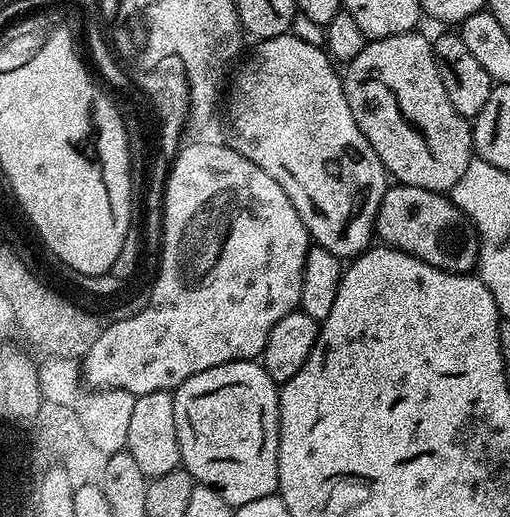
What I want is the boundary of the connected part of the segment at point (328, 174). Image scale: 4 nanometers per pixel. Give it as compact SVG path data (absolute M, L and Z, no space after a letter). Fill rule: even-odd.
M292 33L261 39L254 45L255 52L242 60L243 68L239 72L234 72L231 104L227 107L230 146L253 161L253 165L265 169L285 189L285 197L293 201L297 217L301 217L308 235L318 246L340 257L360 255L372 246L375 218L381 197L388 189L389 176L373 145L369 145L365 133L353 121L336 64L322 46L309 44Z

